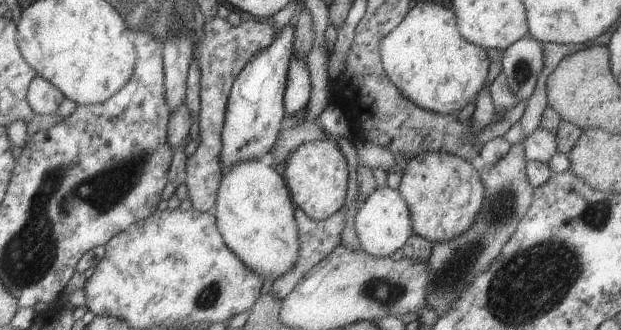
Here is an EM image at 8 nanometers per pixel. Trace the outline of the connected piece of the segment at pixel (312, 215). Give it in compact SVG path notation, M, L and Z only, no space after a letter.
M328 136L323 141L307 141L307 143L301 143L295 151L289 153L283 175L294 207L301 209L301 212L305 213L309 219L323 221L343 207L348 188L349 169L346 159L336 145L334 138Z

